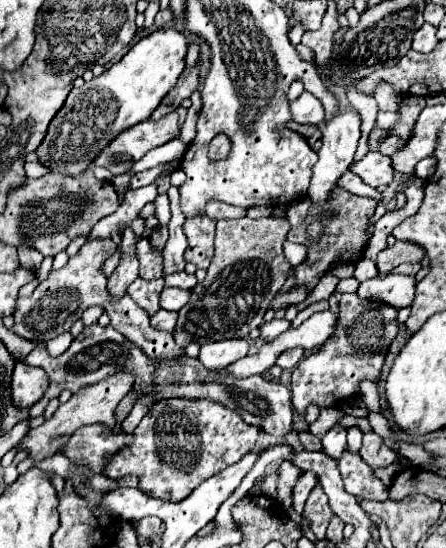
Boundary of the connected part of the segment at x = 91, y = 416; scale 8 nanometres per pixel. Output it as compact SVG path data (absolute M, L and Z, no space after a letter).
M114 372L106 380L100 380L98 384L92 384L92 386L86 386L86 388L78 390L76 394L72 394L72 398L66 404L58 406L56 414L50 420L44 420L44 424L40 424L38 428L32 428L28 432L28 436L22 440L22 448L30 450L32 460L44 460L48 456L54 456L58 452L58 448L62 444L66 444L70 434L80 426L96 424L96 422L116 426L114 410L120 404L120 400L132 390L132 386L134 386L134 374L130 374L130 372Z

